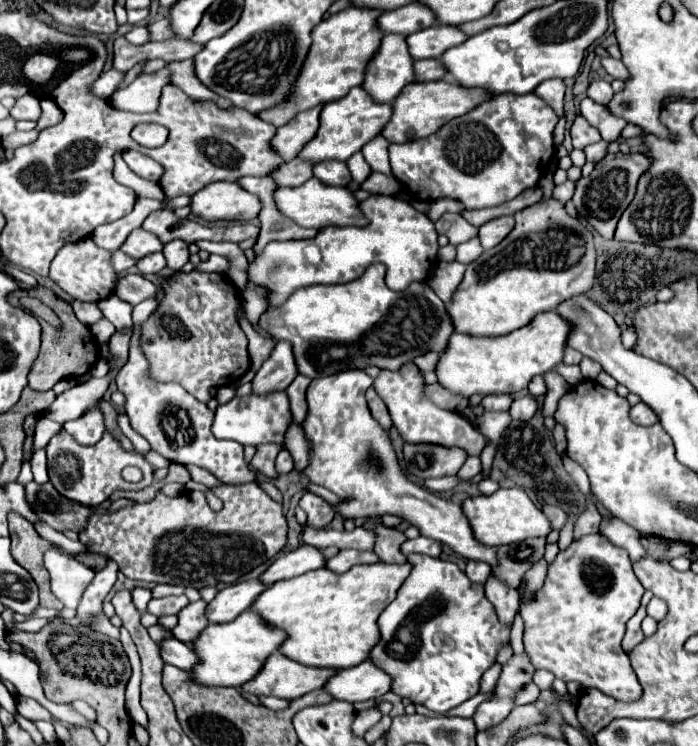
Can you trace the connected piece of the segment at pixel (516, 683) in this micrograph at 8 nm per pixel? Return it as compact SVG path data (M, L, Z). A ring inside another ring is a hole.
M523 652L519 656L511 656L507 660L507 664L503 666L503 672L499 676L495 694L489 700L481 702L477 712L473 714L473 722L475 722L477 730L493 728L495 724L505 720L505 716L515 706L513 702L515 702L517 692L533 680L533 672L535 672L535 666L531 664L531 658L527 656L527 652Z

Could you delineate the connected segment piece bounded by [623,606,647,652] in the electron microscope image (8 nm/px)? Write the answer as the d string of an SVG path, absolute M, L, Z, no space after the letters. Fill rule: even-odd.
M641 606L635 616L627 622L627 632L625 632L625 638L623 638L623 650L625 652L631 652L631 648L635 648L635 644L643 642L643 632L641 632L641 620L647 616L645 612L645 606Z

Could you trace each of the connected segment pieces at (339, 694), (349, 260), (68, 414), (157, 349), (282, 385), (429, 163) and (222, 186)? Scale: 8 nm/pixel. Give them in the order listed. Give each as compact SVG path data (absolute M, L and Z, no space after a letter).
M371 660L341 670L337 676L333 676L327 684L325 690L345 702L359 702L359 700L371 700L371 698L381 698L391 690L391 676L383 672L381 668L375 668Z
M371 196L363 202L363 214L369 218L369 226L365 228L357 228L357 226L327 226L323 230L319 230L319 234L311 240L311 244L307 245L307 240L283 240L283 242L271 242L267 244L267 248L263 248L263 252L259 252L259 256L255 256L255 260L249 262L247 268L247 280L253 282L255 286L261 286L267 290L267 308L275 308L277 304L283 304L283 300L287 300L287 296L291 292L295 292L297 288L305 288L305 286L313 286L313 284L343 284L343 282L351 282L357 280L367 266L381 262L387 266L387 286L391 290L405 290L411 282L419 282L419 280L427 280L431 276L431 270L435 266L437 260L437 232L433 222L417 212L411 204L395 200L391 196Z
M107 374L101 380L91 378L87 384L71 386L63 394L57 396L57 400L47 410L47 416L55 422L67 422L83 416L99 398L103 398L111 383L111 374Z
M175 272L161 284L163 300L143 324L141 348L151 364L151 376L177 382L201 402L211 400L211 388L229 386L249 370L247 336L239 328L235 310L237 290L223 274Z
M285 340L277 342L271 356L265 360L265 364L259 368L259 372L253 378L253 394L267 394L285 390L291 380L297 376L297 364L295 356L291 352L291 344Z
M533 92L527 96L495 96L493 100L483 102L469 114L453 118L441 130L427 138L391 144L391 170L393 176L421 200L437 200L447 196L463 202L467 210L499 206L519 196L523 190L537 186L541 174L545 172L549 160L555 154L553 128L557 120L559 118L555 116L553 108L549 108L543 98L533 96Z
M213 182L193 194L191 212L205 220L253 220L261 210L261 202L255 194L241 188L239 182Z

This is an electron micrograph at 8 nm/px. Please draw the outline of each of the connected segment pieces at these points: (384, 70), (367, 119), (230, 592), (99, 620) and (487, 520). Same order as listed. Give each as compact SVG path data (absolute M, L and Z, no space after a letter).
M387 34L381 42L379 52L367 66L363 88L377 100L377 102L393 102L399 92L415 82L413 64L415 60L409 54L407 38Z
M353 88L345 98L329 102L321 112L321 126L317 136L301 150L299 158L311 160L311 162L323 162L323 160L349 160L355 152L359 152L371 138L375 138L385 124L389 122L393 112L391 104L375 104L363 88Z
M243 580L237 584L231 584L223 588L217 598L207 604L207 618L209 622L231 622L241 612L249 610L253 606L253 600L265 590L267 586L261 584L261 580Z
M109 562L103 570L99 570L95 574L95 578L91 580L91 584L87 586L87 590L81 596L81 602L77 606L77 616L83 622L91 622L91 628L97 632L103 632L111 638L119 639L119 628L115 628L109 618L103 614L103 598L109 594L111 586L117 580L117 564Z
M499 488L491 496L467 498L463 502L463 510L469 518L475 538L487 546L503 546L503 544L513 544L527 538L547 538L547 534L553 530L543 510L537 508L521 488L507 488L507 490Z

